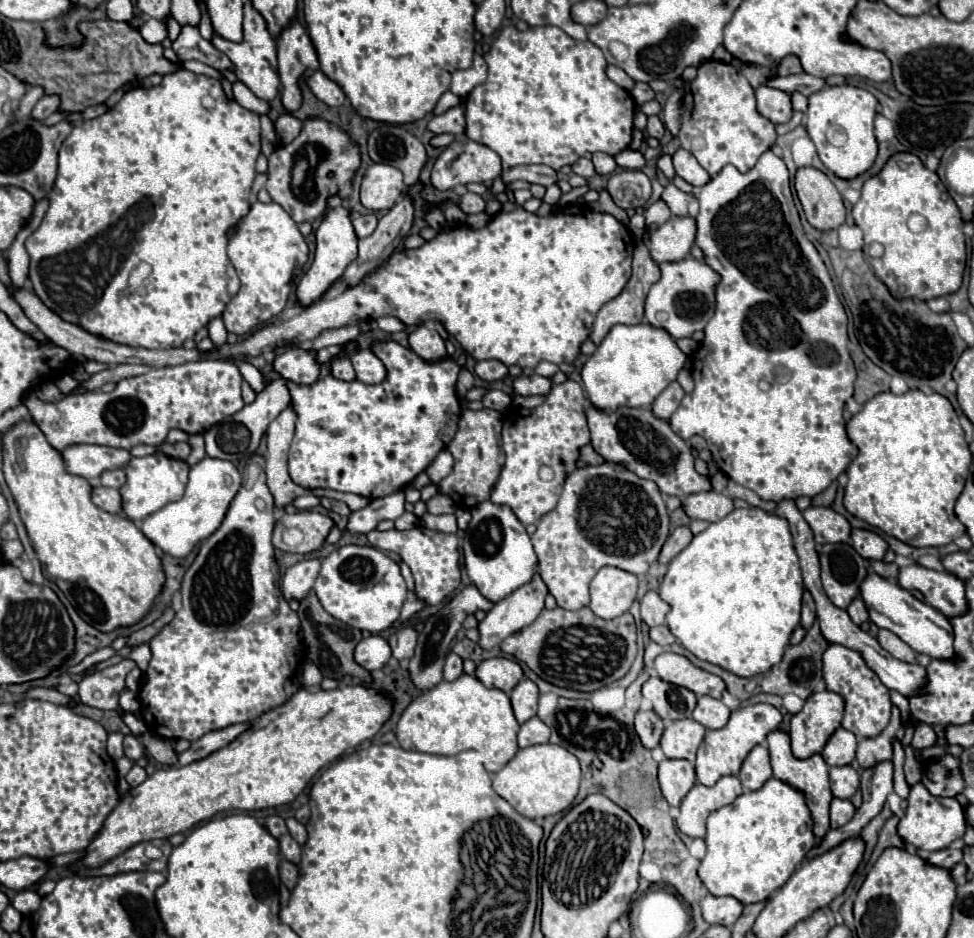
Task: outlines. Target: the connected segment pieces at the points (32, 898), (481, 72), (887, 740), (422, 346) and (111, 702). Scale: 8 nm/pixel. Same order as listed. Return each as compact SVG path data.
M21 890L15 900L13 900L13 906L23 914L23 916L29 916L33 914L41 904L41 896L35 892L35 890Z
M475 54L475 60L473 60L473 66L471 66L471 68L453 72L451 92L457 94L457 96L467 96L467 94L473 90L473 86L485 82L485 78L487 78L485 60L483 60L481 54Z
M893 708L893 716L887 724L887 728L873 736L873 738L865 738L859 742L857 746L857 762L861 768L869 768L875 766L883 760L891 760L893 756L893 740L895 740L895 732L901 726L901 718L899 718L899 710Z
M417 326L409 334L411 350L421 356L423 360L441 360L445 358L445 342L439 336L437 330L431 330L427 326Z
M123 658L119 664L99 670L91 676L85 676L79 682L79 698L83 704L103 710L119 710L119 692L125 688L125 676L137 664L129 658Z

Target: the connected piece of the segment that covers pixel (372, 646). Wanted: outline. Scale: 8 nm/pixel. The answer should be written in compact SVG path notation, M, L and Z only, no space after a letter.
M371 634L369 638L363 638L355 648L355 660L367 668L367 670L379 670L383 668L391 658L391 648L387 640L379 634Z

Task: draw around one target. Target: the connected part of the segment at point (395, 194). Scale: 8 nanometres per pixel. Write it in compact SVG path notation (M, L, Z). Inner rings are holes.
M373 164L367 168L361 182L361 204L367 210L389 210L403 194L401 170L385 164Z

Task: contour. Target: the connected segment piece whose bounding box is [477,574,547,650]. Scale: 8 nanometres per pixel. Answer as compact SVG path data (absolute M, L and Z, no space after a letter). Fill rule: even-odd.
M539 574L535 578L509 594L507 598L499 600L479 622L479 646L483 650L493 650L499 646L509 634L525 628L531 624L539 612L543 610L543 600L547 596L547 586Z

